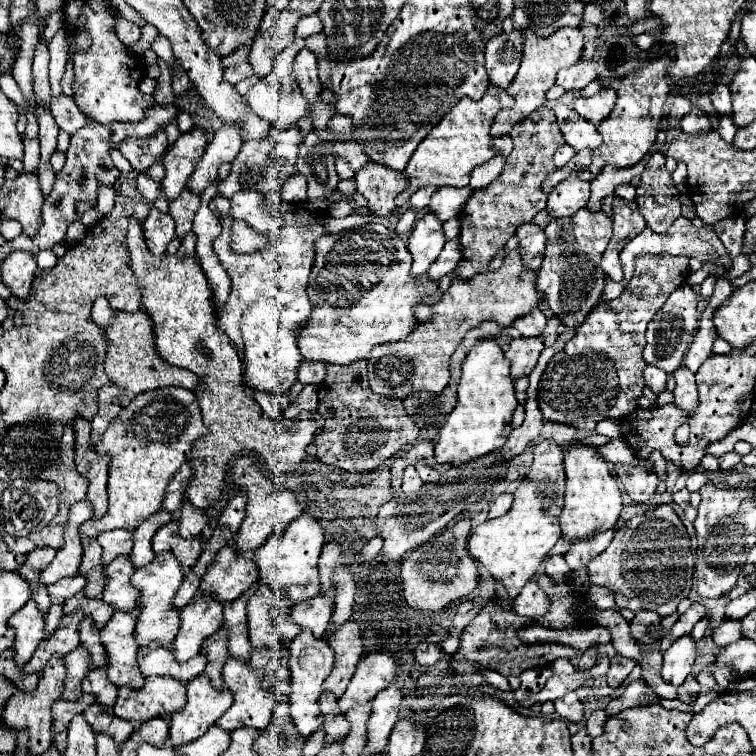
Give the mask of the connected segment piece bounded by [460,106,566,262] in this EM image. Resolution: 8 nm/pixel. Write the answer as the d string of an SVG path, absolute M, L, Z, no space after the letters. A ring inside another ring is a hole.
M546 106L540 107L540 110L532 112L525 120L514 126L512 129L514 148L506 160L502 174L486 188L474 190L462 210L462 218L460 218L462 256L474 262L490 262L494 254L504 248L508 238L516 232L516 228L522 222L530 222L542 208L546 208L548 194L542 190L542 182L548 174L556 170L553 154L562 144L566 144L564 134L558 130L553 111ZM550 132L556 132L552 134L552 144L550 140L546 140ZM518 148L524 148L524 150L518 150Z

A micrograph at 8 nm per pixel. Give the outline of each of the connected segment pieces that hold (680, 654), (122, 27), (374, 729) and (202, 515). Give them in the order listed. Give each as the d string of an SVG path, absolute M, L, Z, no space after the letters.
M688 634L678 638L666 652L664 652L664 666L662 666L662 678L668 684L680 686L684 684L686 676L692 672L696 662L696 640Z
M120 18L116 26L118 26L116 34L120 36L120 40L122 40L126 46L132 46L132 44L136 44L136 42L140 40L140 34L142 34L140 26L136 26L136 24L132 24L132 22L124 20L124 18Z
M390 684L376 698L370 702L372 716L368 722L368 750L370 752L384 752L388 744L388 736L398 720L400 706L402 706L402 690L398 684Z
M188 502L188 506L182 506L180 514L180 536L198 536L208 526L208 522L208 514Z

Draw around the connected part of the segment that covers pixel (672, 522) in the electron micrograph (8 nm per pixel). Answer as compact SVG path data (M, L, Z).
M660 504L652 512L630 518L616 530L612 544L588 562L590 584L612 588L618 608L630 608L632 612L654 610L662 616L674 614L680 600L688 598L692 570L694 556L690 550L690 536L672 504Z

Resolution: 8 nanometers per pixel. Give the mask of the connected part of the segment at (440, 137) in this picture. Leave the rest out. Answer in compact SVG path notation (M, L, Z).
M462 98L432 130L430 134L418 144L416 152L412 154L408 166L406 166L406 174L410 178L408 188L396 198L398 206L408 206L410 196L422 188L422 186L466 186L470 180L470 172L480 166L486 164L496 150L492 148L492 136L490 136L490 128L492 128L492 120L496 114L496 106L490 100L472 100L472 98Z

